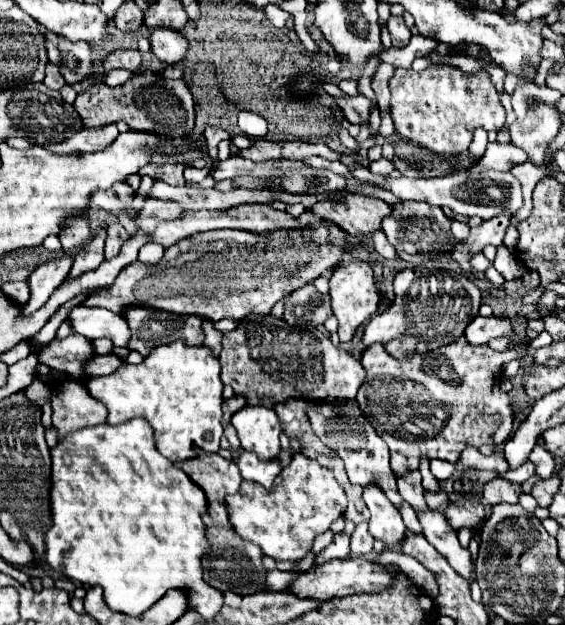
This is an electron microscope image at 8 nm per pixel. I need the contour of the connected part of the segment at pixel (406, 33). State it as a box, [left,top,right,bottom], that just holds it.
[387,17,411,47]

